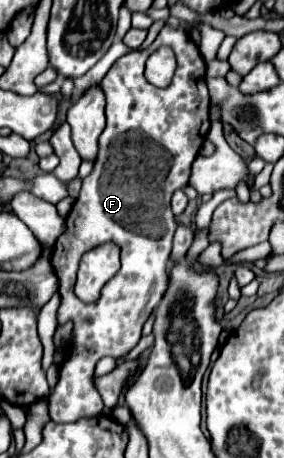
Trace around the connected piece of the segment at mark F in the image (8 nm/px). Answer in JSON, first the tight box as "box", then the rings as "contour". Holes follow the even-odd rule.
{"box":[49,26,209,422],"contour":[[[163,26],[163,30],[157,34],[153,44],[145,50],[133,50],[125,56],[121,56],[111,70],[105,74],[101,82],[101,90],[105,94],[105,116],[107,126],[99,138],[99,158],[95,162],[93,172],[83,180],[81,194],[75,200],[69,216],[65,218],[65,232],[57,238],[51,254],[51,266],[55,270],[55,276],[59,280],[59,296],[61,306],[57,310],[57,326],[63,326],[67,320],[73,320],[73,332],[71,340],[65,350],[65,358],[59,366],[59,380],[49,396],[49,418],[51,422],[77,422],[81,418],[95,418],[103,410],[103,402],[83,402],[85,400],[99,400],[99,392],[93,384],[93,372],[95,364],[105,358],[123,358],[127,356],[141,338],[141,328],[145,320],[149,318],[151,310],[159,304],[163,298],[169,274],[167,274],[167,262],[171,254],[171,242],[177,228],[177,222],[173,218],[169,198],[175,190],[185,188],[191,164],[197,158],[203,140],[209,132],[209,92],[205,84],[205,62],[195,46],[195,42],[189,38],[189,34],[183,28],[171,28]],[[169,46],[177,56],[177,72],[171,80],[171,86],[157,88],[147,82],[143,76],[145,60],[149,54],[159,48]],[[103,242],[117,242],[121,246],[121,270],[113,280],[109,280],[97,302],[85,306],[73,292],[76,283],[77,271],[81,254],[103,244]]]}

